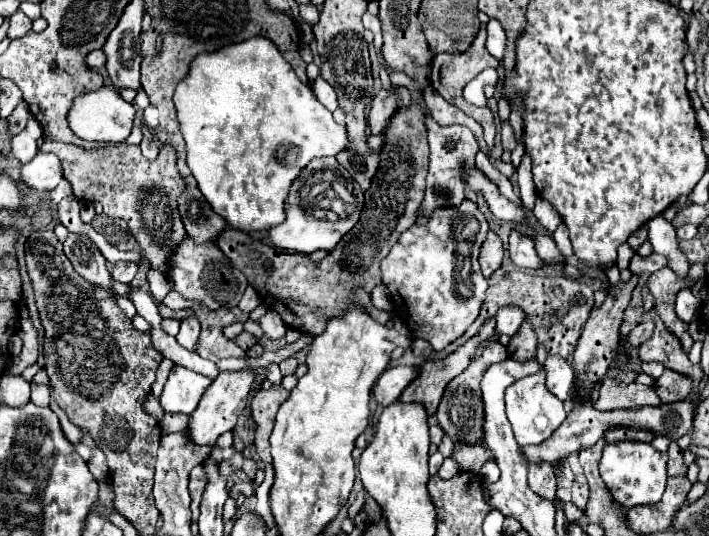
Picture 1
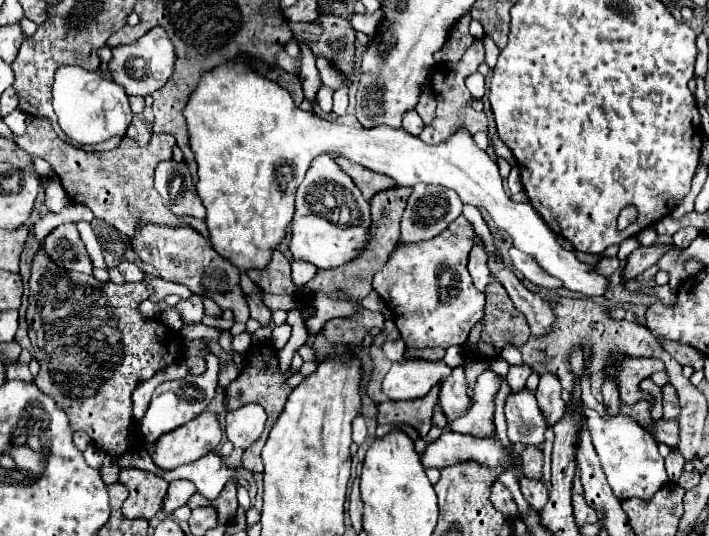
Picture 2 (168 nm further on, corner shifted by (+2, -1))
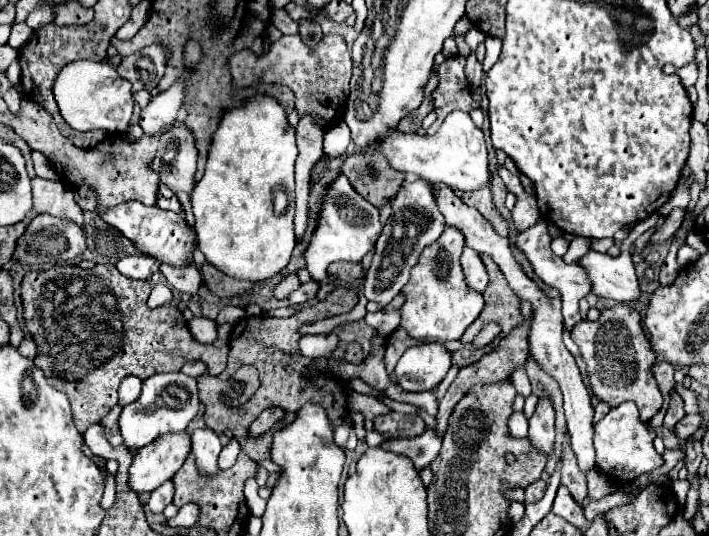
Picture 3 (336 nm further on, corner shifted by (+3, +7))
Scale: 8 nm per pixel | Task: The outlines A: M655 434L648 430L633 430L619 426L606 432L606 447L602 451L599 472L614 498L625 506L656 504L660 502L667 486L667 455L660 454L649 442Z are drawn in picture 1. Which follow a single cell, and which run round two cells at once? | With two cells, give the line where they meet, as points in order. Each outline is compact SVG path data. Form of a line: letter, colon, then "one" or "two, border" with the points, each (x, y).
A: two, border (607, 443), (624, 440), (648, 443)

